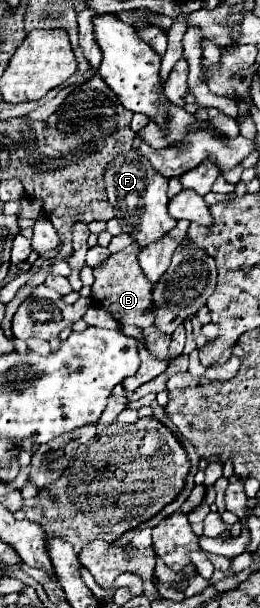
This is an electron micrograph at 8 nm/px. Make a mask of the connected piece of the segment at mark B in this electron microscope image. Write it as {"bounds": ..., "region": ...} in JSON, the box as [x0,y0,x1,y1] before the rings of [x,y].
{"bounds":[92,243,170,357],"region":[[[130,243],[126,249],[110,255],[104,263],[94,267],[94,285],[92,285],[92,301],[104,307],[120,325],[138,325],[144,329],[144,343],[146,349],[152,351],[156,357],[164,357],[170,345],[170,337],[156,335],[152,327],[152,317],[148,317],[150,303],[152,303],[152,283],[146,279],[144,271],[140,269],[138,261],[138,245]]]}

